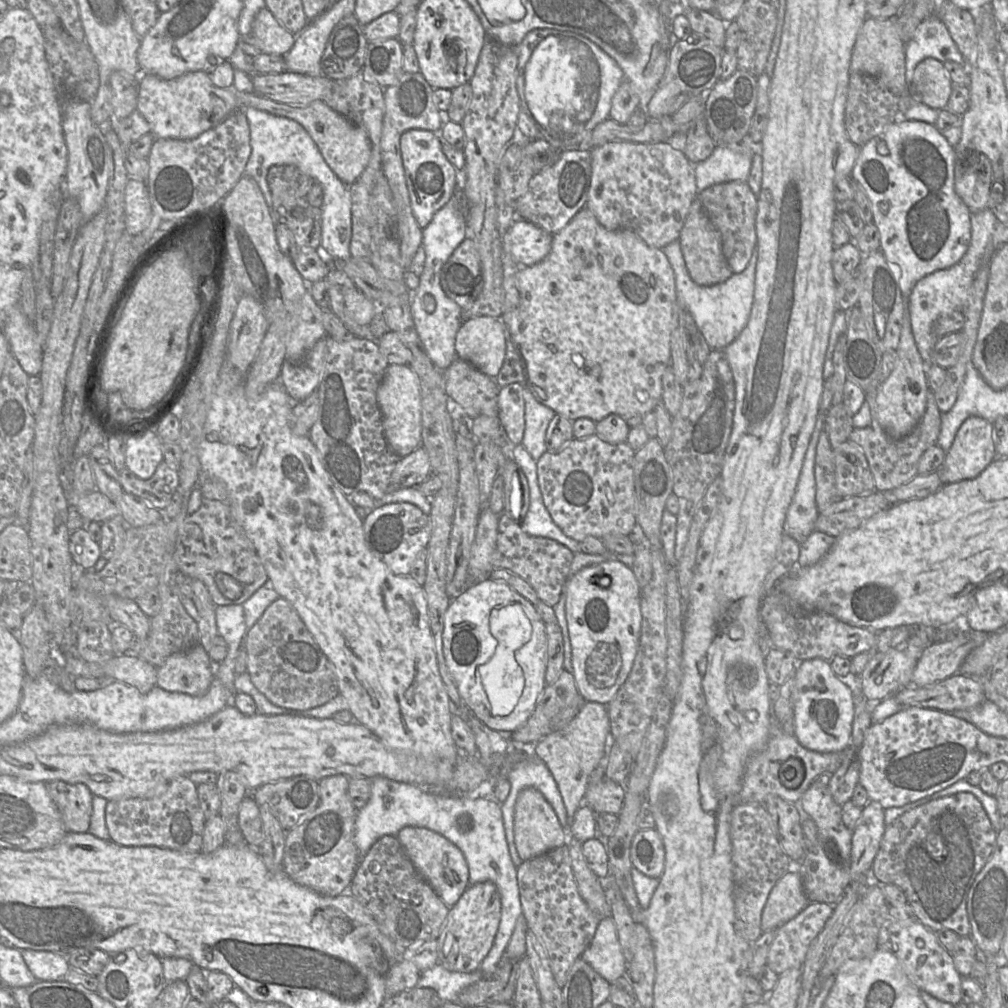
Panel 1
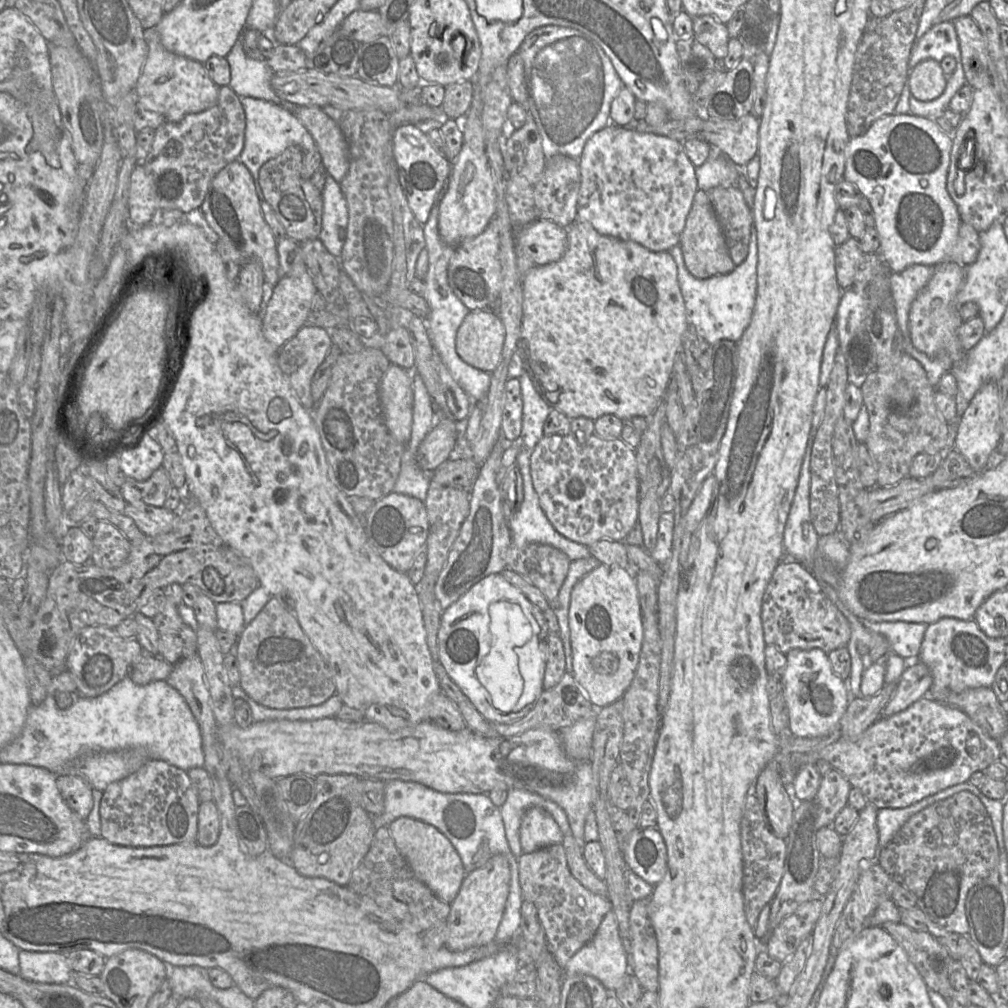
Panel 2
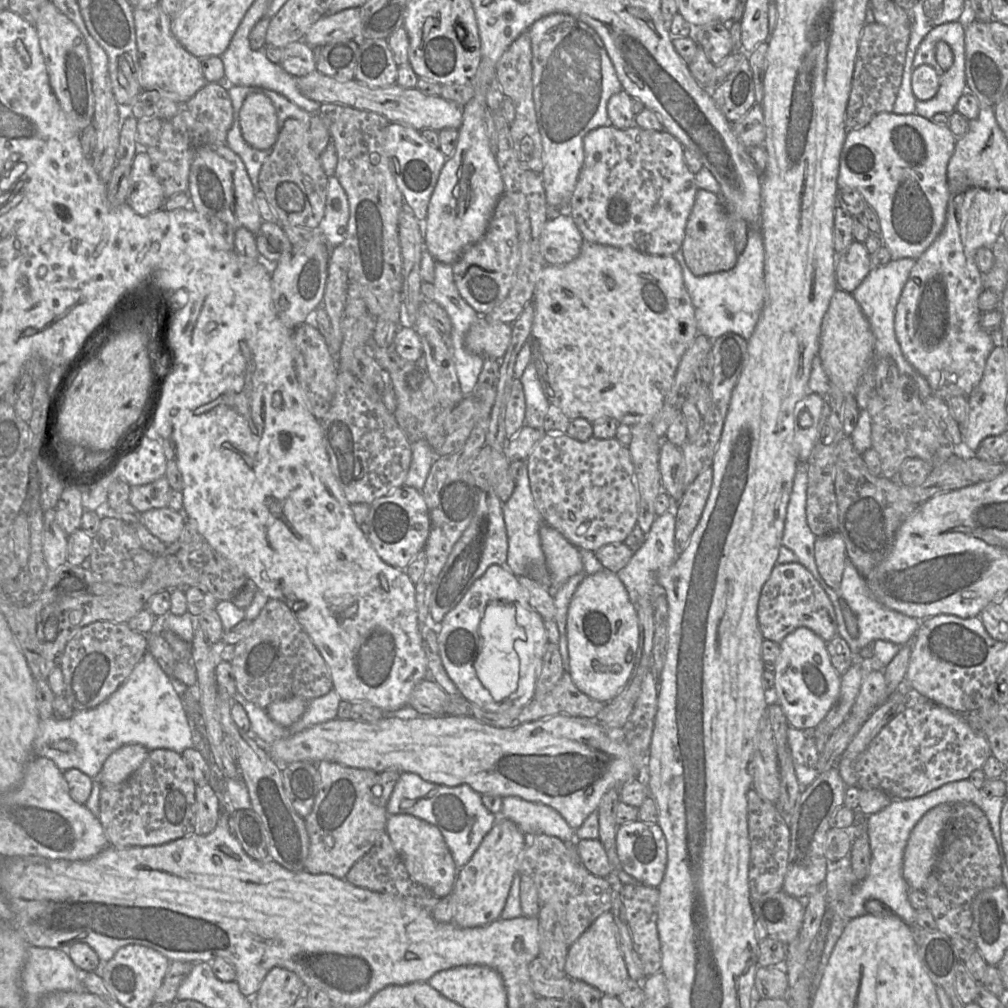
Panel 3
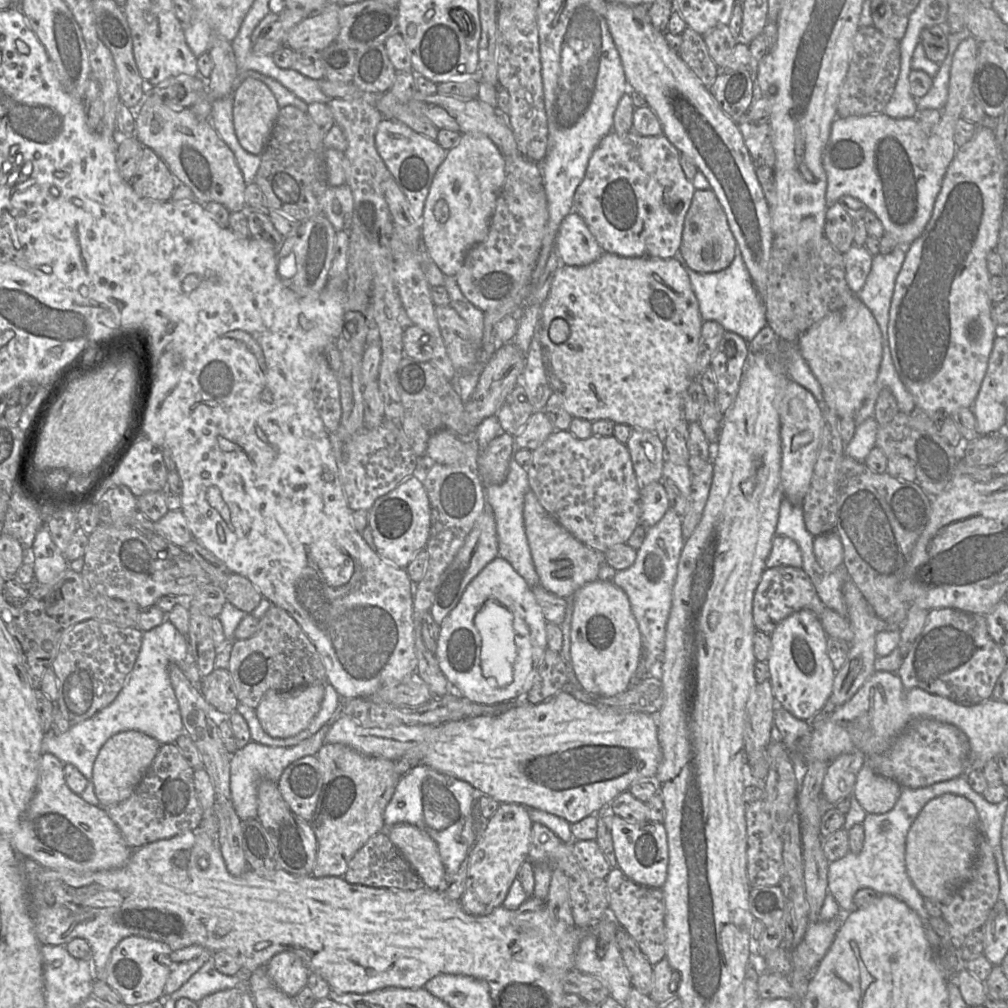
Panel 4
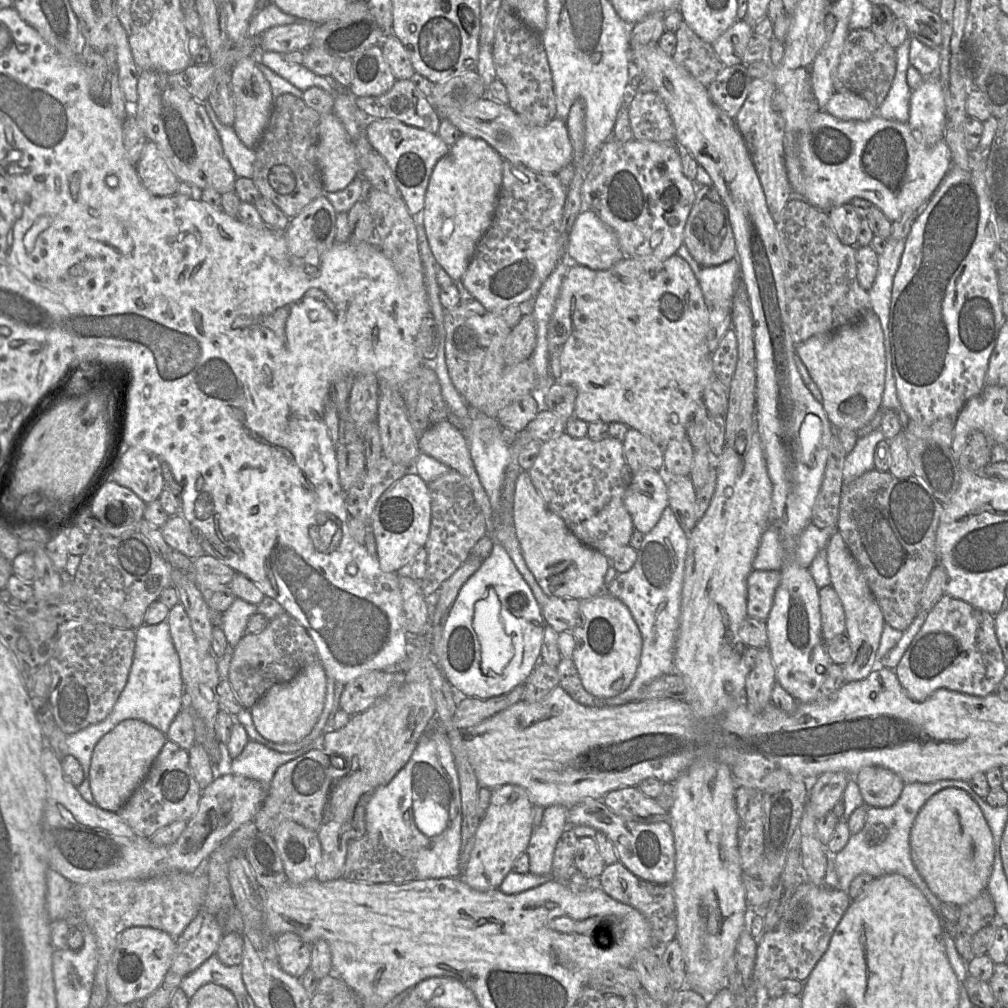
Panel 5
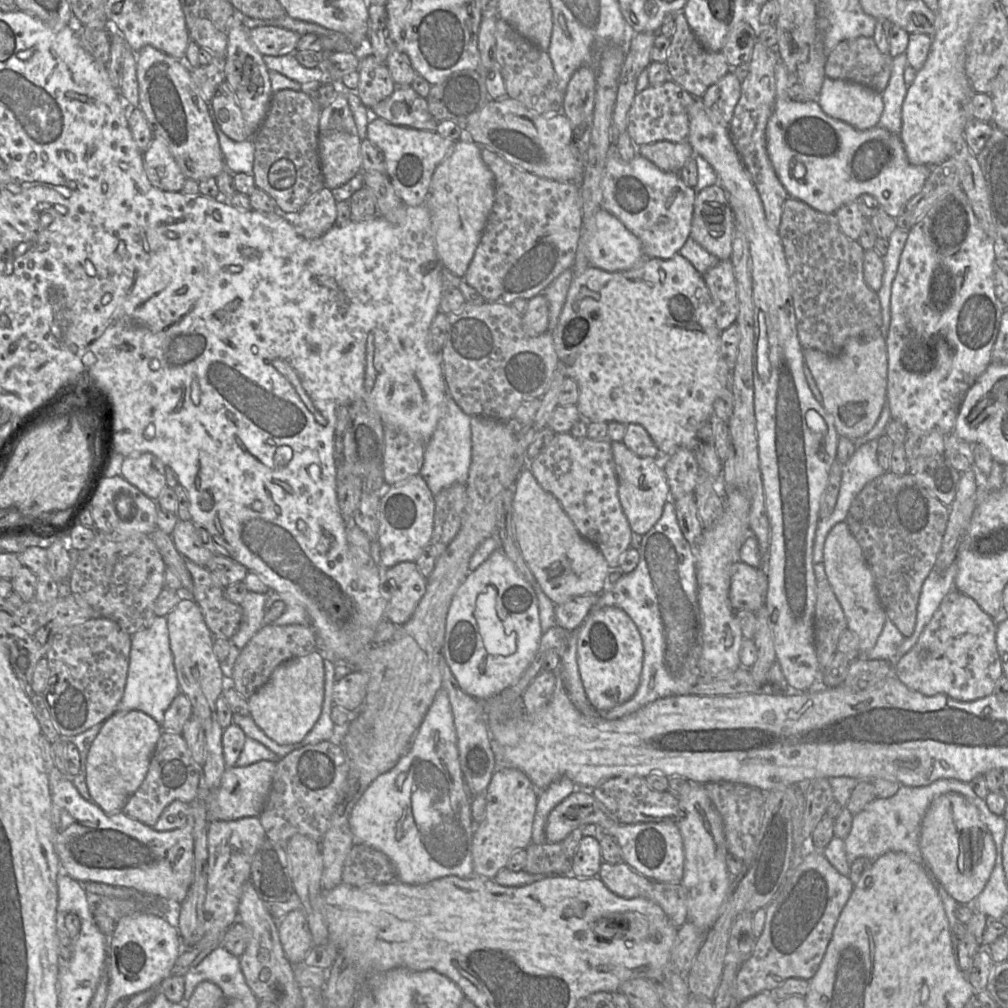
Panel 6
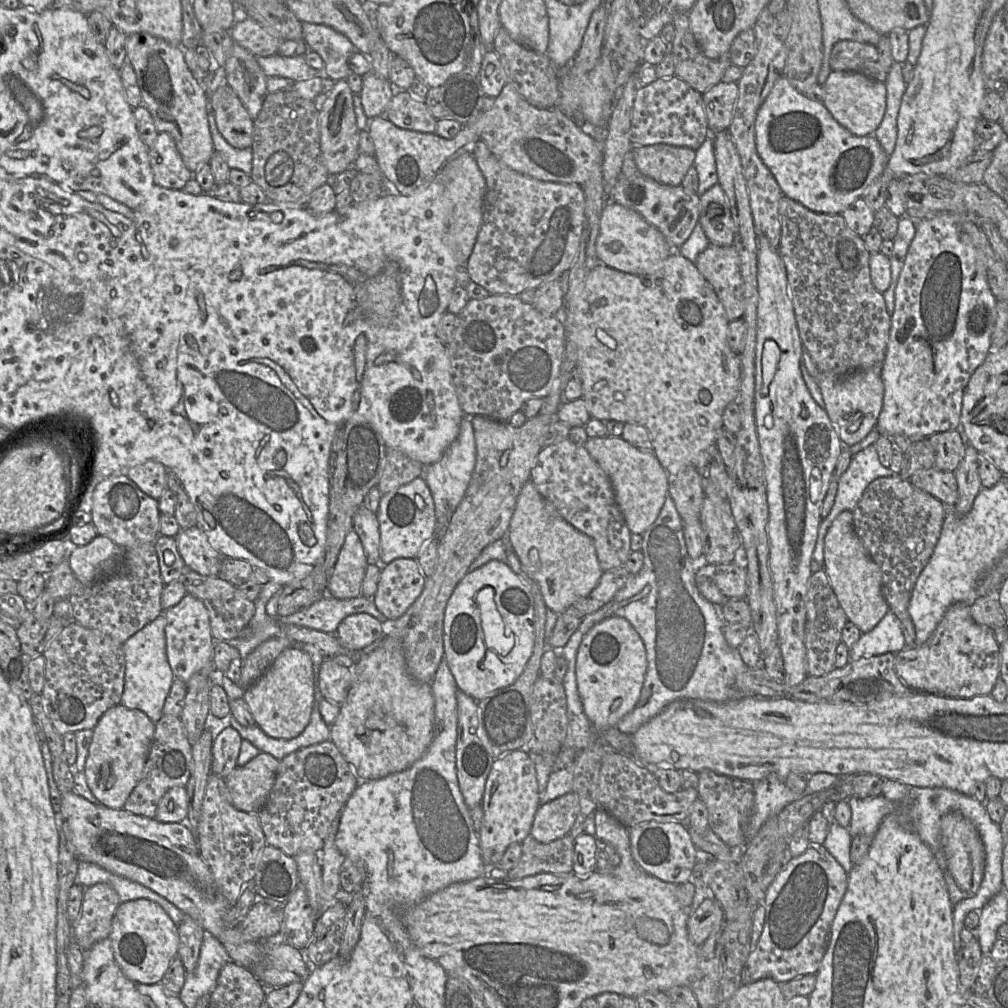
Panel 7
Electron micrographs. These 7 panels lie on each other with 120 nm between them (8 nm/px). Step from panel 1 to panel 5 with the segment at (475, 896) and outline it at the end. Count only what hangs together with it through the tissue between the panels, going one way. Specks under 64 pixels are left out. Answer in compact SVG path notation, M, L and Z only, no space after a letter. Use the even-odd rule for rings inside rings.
M504 784L491 790L489 807L479 822L474 846L461 874L470 888L481 892L499 889L516 859L526 852L534 829L533 810L534 805L521 786Z

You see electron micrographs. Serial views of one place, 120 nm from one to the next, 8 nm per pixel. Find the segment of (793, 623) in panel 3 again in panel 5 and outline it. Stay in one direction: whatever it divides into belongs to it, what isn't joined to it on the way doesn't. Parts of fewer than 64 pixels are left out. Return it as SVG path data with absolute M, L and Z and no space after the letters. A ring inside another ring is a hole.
M752 570L747 577L747 614L766 622L780 584L780 571Z

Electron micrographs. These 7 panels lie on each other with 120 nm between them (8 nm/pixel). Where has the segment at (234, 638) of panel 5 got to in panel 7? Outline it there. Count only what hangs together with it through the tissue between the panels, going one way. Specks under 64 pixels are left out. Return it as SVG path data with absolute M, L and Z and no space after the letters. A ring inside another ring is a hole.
M272 580L262 586L260 594L254 600L255 613L247 626L246 633L238 637L234 642L229 642L238 649L242 660L262 642L276 635L285 635L279 618L271 617L266 612L267 602L282 587Z

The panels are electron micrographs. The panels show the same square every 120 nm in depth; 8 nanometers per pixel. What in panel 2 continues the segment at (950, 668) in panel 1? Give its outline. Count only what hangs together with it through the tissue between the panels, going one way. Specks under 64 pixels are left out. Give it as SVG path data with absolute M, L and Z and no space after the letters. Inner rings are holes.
M918 661L906 668L896 684L896 690L890 702L883 710L883 717L892 716L907 709L910 705L928 697L933 678L928 667Z

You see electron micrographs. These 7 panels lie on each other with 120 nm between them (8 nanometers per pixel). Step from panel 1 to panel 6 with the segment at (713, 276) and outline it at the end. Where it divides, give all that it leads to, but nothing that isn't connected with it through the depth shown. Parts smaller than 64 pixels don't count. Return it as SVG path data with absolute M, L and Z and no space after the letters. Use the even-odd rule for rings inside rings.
M719 184L700 190L696 194L690 238L718 260L732 255L735 219L727 193Z

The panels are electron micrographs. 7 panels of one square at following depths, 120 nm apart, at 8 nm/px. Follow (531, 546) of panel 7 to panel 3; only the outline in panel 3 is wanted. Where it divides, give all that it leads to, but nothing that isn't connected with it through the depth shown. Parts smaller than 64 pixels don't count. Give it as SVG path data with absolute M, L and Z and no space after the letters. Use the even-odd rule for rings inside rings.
M547 523L539 529L541 547L552 580L552 590L563 585L570 577L583 572L580 549Z

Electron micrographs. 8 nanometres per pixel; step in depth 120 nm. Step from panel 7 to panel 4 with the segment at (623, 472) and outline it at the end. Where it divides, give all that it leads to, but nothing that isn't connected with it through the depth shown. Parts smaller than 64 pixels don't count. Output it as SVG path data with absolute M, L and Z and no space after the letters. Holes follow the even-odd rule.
M661 481L653 482L640 490L641 524L657 524L669 508L666 490Z

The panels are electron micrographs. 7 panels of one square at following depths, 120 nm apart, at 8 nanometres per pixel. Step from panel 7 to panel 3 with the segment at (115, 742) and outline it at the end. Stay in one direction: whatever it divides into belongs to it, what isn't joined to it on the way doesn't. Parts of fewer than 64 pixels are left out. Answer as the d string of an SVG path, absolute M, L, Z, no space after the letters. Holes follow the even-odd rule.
M126 744L105 760L96 780L102 785L116 785L127 780L143 763L149 750L140 744Z

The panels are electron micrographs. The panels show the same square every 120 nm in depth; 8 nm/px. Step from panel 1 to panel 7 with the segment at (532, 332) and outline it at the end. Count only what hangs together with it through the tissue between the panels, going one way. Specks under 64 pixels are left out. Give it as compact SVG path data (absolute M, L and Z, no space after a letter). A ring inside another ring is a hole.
M674 252L672 253L663 263L662 267L658 269L656 272L649 274L649 275L632 275L628 273L624 273L618 270L615 270L613 268L610 268L608 266L605 266L603 264L598 264L595 266L591 272L588 274L584 286L582 288L582 291L578 295L577 298L572 298L570 303L565 303L564 301L564 306L566 307L566 312L565 312L565 320L563 322L564 328L565 328L565 343L566 340L570 340L576 345L577 348L577 367L579 369L579 374L582 380L582 398L585 401L585 406L591 416L591 418L597 418L601 421L607 422L610 420L614 421L619 421L622 423L634 423L634 424L640 424L643 425L649 433L650 436L650 441L653 447L653 453L657 457L658 461L660 464L663 466L663 468L667 471L668 475L671 473L676 473L679 471L681 468L686 468L689 466L692 466L696 469L700 469L705 466L707 462L707 449L711 446L714 445L721 433L721 431L724 429L723 428L723 420L722 420L722 415L724 412L724 409L726 406L733 402L737 401L739 397L739 387L740 387L740 358L739 354L736 354L731 350L731 348L728 345L727 341L727 335L728 335L728 326L729 326L729 321L726 317L726 313L724 310L723 305L719 301L716 293L714 292L713 288L711 285L708 283L708 281L701 275L701 273L698 271L696 266L683 257L679 252ZM599 381L606 381L606 386L602 388L601 390L595 389L595 384Z

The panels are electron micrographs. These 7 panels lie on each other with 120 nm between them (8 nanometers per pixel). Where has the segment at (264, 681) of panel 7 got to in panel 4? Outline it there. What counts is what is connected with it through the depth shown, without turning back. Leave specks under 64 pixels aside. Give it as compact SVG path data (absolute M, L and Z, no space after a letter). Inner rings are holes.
M324 684L310 685L287 692L268 690L255 708L264 732L272 738L288 738L305 730L320 709L324 691Z

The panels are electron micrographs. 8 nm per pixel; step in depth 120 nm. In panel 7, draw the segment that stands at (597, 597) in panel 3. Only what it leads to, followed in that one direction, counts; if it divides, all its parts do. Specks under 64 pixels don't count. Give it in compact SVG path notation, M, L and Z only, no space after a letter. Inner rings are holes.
M612 616L596 624L582 639L576 658L576 679L584 712L597 732L614 727L637 704L647 671L644 643L623 617Z

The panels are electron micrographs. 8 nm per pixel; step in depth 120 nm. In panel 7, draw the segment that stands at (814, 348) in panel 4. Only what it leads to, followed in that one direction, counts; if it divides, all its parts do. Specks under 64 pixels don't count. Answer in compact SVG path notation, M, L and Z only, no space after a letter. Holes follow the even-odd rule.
M881 366L860 370L847 376L819 373L814 379L821 391L825 411L836 426L844 447L860 442L876 427L884 398Z

